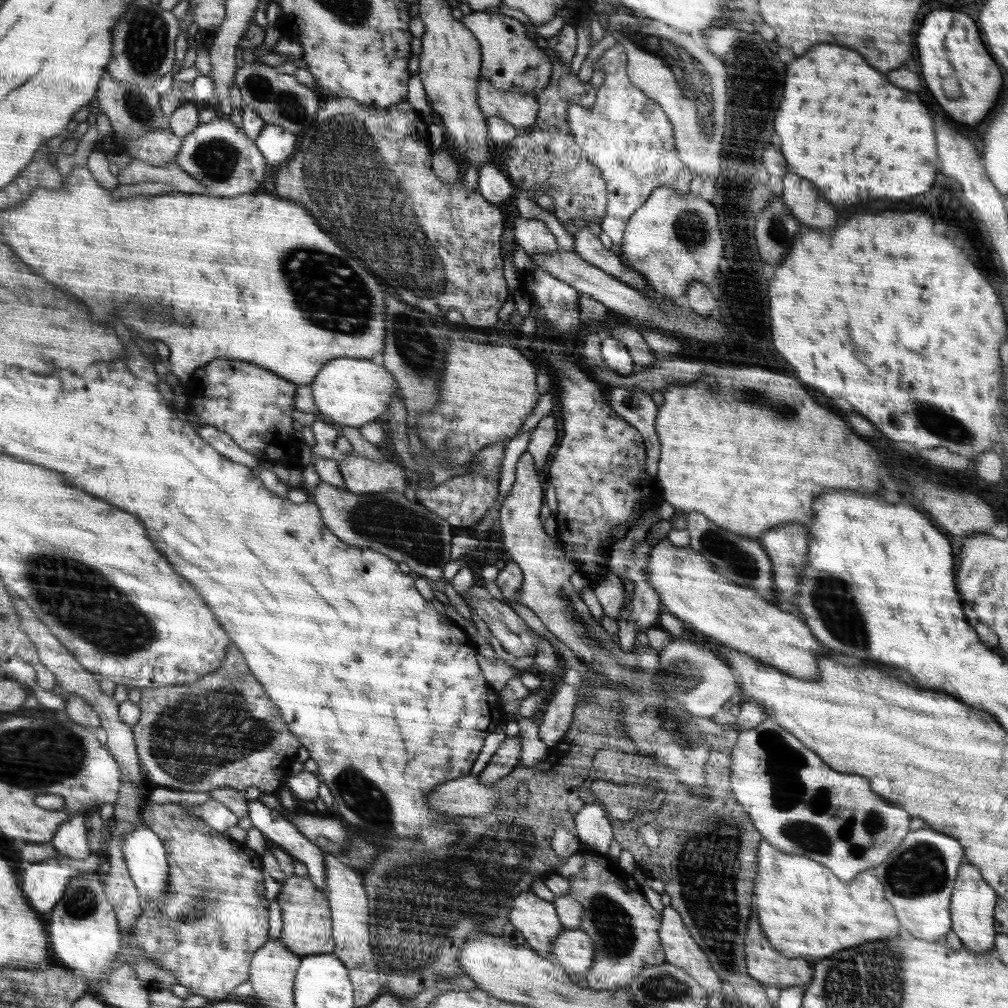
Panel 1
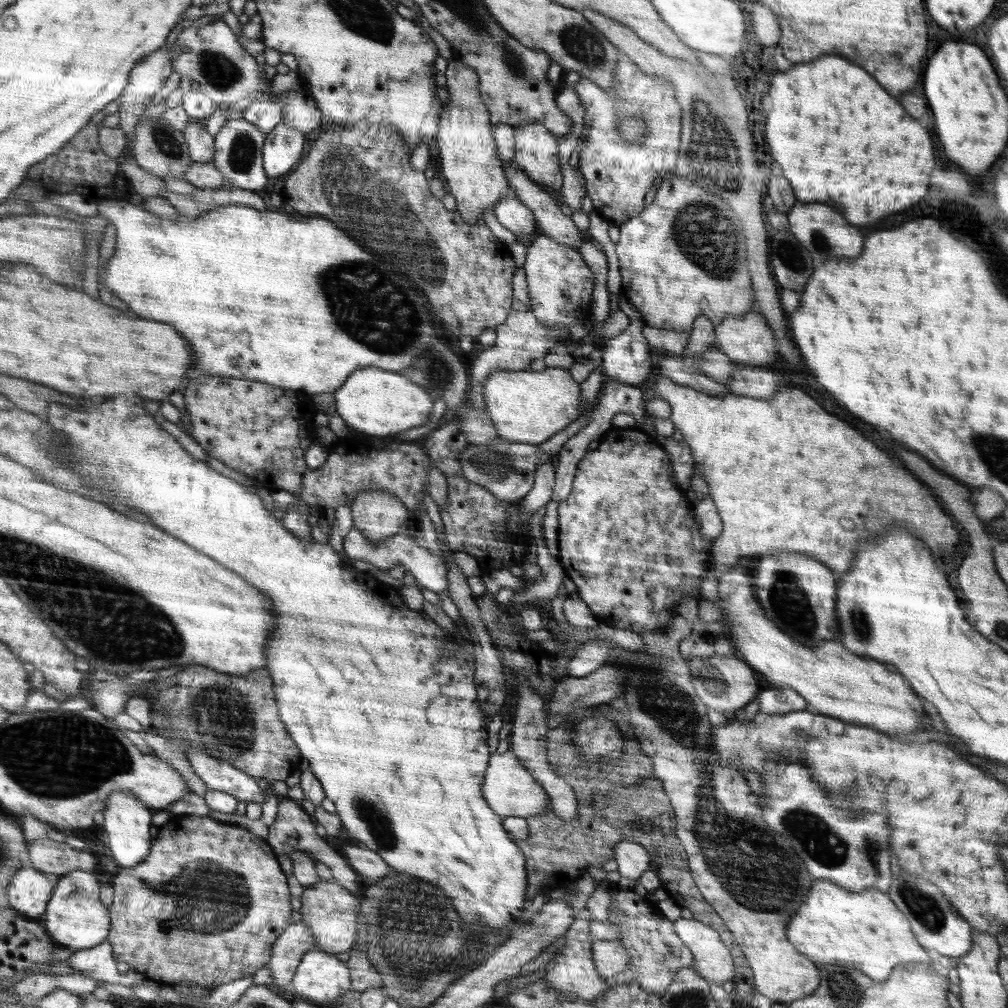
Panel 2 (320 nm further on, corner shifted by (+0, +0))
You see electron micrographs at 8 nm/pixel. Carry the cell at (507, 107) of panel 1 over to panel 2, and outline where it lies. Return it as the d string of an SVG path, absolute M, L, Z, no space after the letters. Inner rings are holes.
M542 122L512 126L516 141L514 163L538 186L561 192L560 142ZM541 184L541 185L540 185Z

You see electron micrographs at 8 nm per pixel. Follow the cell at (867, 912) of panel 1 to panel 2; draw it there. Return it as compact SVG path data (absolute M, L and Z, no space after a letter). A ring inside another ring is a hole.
M818 880L812 900L796 912L788 936L792 936L792 944L796 944L796 948L800 948L810 960L822 964L840 962L866 972L866 976L876 982L884 982L898 964L932 965L926 950L912 934L907 916L877 888L867 888L862 894L856 894L829 880Z

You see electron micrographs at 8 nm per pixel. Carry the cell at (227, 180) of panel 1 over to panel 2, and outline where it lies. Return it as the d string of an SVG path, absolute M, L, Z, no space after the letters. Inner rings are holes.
M228 118L214 137L214 168L234 187L254 192L264 189L268 181L266 169L263 167L263 147L266 138L267 133L245 118Z

